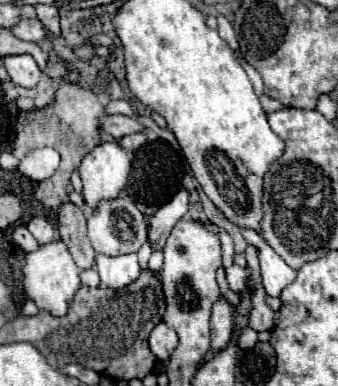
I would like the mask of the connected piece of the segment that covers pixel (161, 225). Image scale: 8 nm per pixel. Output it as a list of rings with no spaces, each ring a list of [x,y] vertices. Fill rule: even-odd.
[[[180,189],[174,199],[166,205],[162,205],[150,219],[150,227],[148,227],[148,243],[152,249],[164,249],[164,243],[174,227],[174,223],[178,219],[184,217],[184,213],[188,211],[188,191]]]

